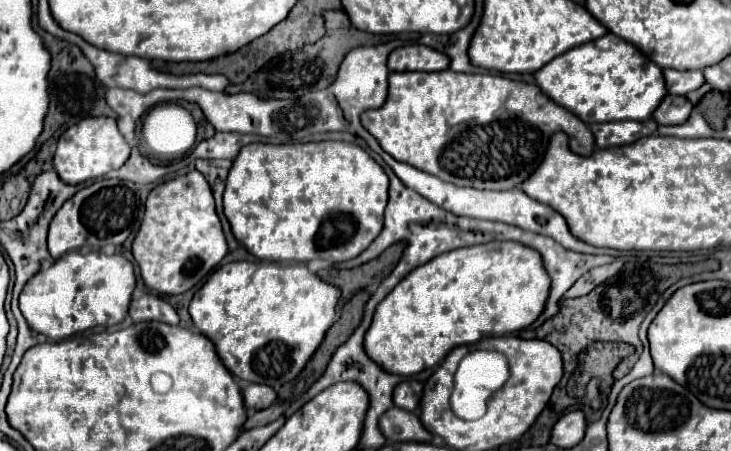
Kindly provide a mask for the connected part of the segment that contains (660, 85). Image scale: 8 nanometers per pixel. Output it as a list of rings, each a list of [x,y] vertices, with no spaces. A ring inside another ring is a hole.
[[[607,33],[555,57],[533,73],[537,87],[557,105],[565,107],[587,125],[599,121],[647,121],[667,95],[661,67],[649,61],[637,47]]]

